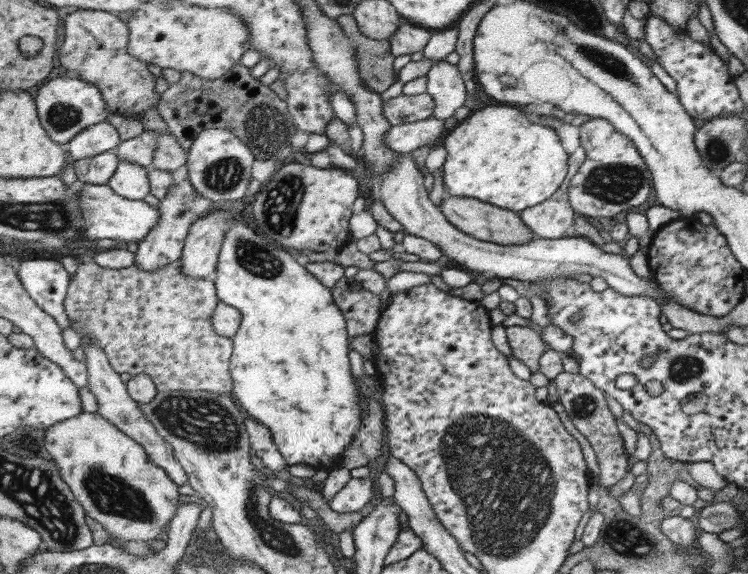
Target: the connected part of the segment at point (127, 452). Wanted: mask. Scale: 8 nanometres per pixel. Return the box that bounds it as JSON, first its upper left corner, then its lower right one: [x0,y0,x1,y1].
[45,411,180,541]

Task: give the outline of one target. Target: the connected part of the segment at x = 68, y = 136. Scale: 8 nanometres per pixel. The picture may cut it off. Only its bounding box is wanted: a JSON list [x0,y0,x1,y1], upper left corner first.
[37,77,109,145]

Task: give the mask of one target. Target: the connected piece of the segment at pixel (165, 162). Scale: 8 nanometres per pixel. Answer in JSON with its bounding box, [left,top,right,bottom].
[150,130,188,174]

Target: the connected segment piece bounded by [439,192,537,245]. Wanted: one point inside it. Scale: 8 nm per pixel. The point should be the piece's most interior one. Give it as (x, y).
(483, 220)

